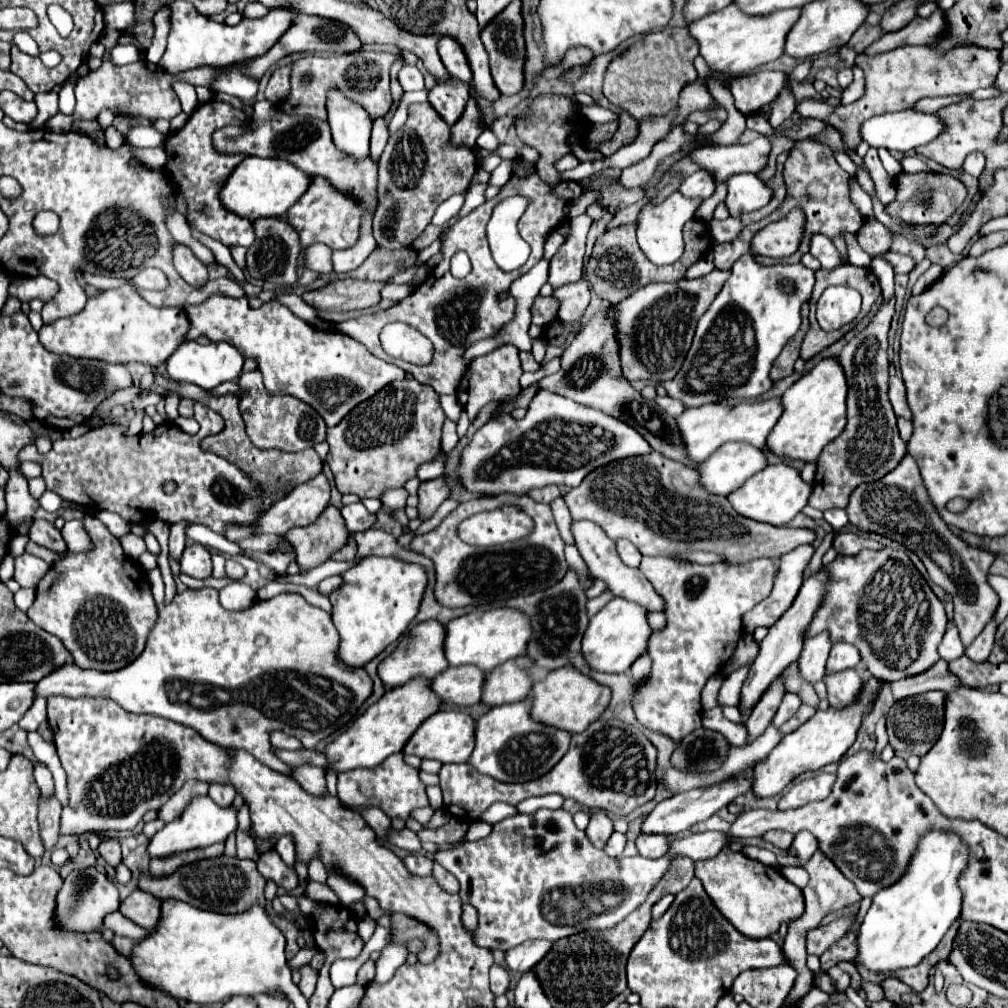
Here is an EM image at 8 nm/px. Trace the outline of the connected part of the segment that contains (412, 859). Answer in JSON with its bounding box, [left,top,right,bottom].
[403,855,433,877]

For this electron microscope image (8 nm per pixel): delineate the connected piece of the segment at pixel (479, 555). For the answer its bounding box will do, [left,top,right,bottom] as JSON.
[409,495,567,607]

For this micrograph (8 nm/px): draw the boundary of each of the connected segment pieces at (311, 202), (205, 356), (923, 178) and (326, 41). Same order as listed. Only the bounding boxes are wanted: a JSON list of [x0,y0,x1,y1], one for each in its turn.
[[285,177,365,267],[165,341,243,389],[885,173,967,223],[239,15,361,81]]

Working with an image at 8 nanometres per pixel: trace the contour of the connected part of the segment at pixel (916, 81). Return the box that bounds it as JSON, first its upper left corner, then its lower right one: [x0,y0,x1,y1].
[797,45,1001,193]

